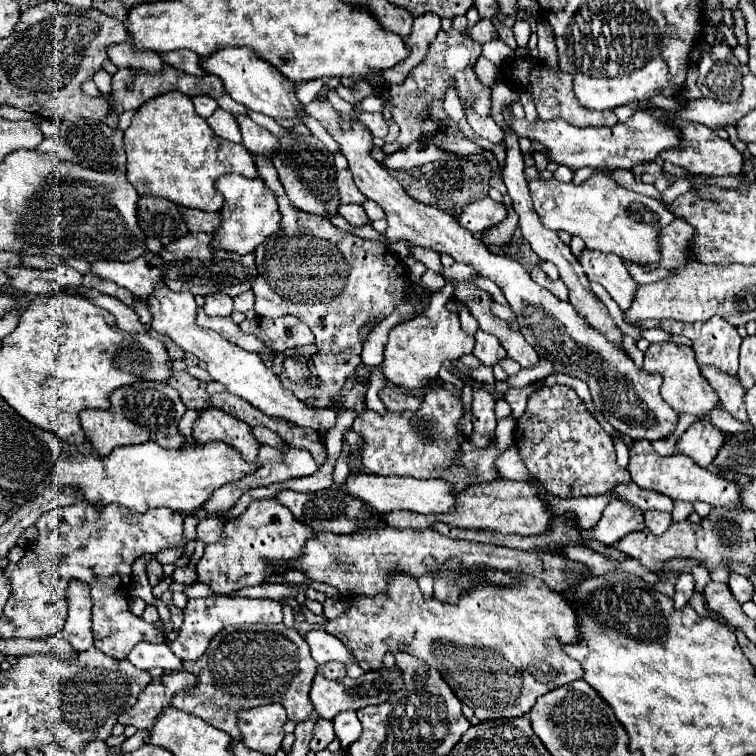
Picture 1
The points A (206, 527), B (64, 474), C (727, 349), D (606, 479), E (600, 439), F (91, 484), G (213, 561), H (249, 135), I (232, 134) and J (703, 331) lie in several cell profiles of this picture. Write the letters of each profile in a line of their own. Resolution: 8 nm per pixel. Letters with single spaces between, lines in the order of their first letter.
A
B F
C J
D E
G
H
I

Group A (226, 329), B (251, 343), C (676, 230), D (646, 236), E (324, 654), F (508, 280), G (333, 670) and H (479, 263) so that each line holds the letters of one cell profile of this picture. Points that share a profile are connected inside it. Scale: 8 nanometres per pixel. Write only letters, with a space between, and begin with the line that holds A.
A B
C
D
E
F H
G

